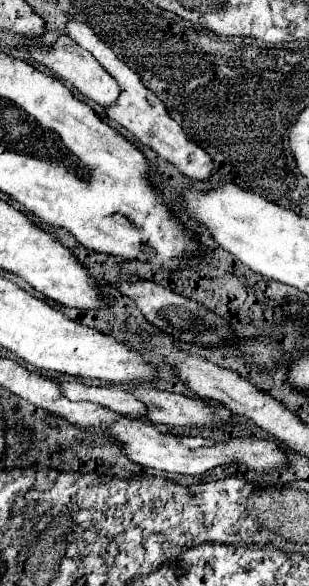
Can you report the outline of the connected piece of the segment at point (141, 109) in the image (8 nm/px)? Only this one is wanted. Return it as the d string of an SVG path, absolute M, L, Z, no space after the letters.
M69 19L67 21L67 35L77 45L81 45L83 49L87 49L101 63L101 67L105 67L105 71L121 87L119 99L111 107L105 107L107 119L111 119L111 121L119 123L121 127L125 127L127 131L131 131L139 139L139 143L151 147L159 157L163 157L165 161L169 161L171 165L175 165L185 177L193 179L193 181L207 181L211 177L211 173L213 173L213 161L211 161L211 157L197 143L193 143L193 141L187 139L187 135L183 133L183 129L179 127L179 123L175 123L167 115L167 109L163 107L163 101L159 101L159 97L155 93L151 93L149 89L143 87L139 75L135 75L135 71L131 71L125 63L121 63L115 57L115 53L85 23L81 23L77 19Z

